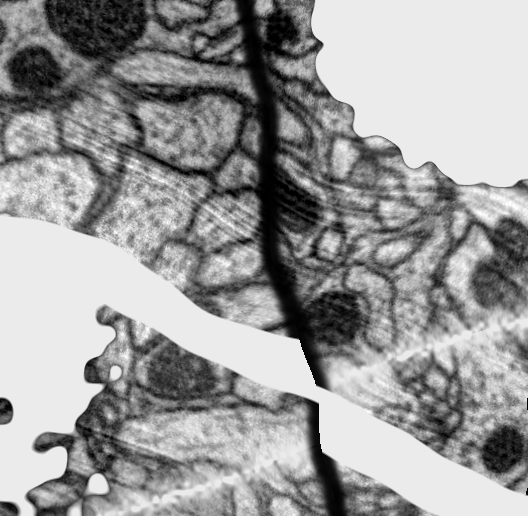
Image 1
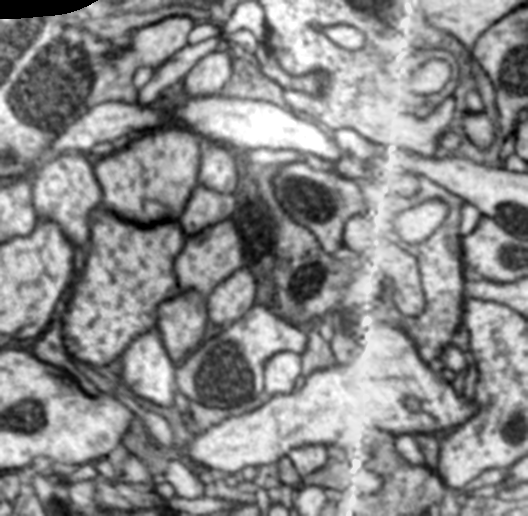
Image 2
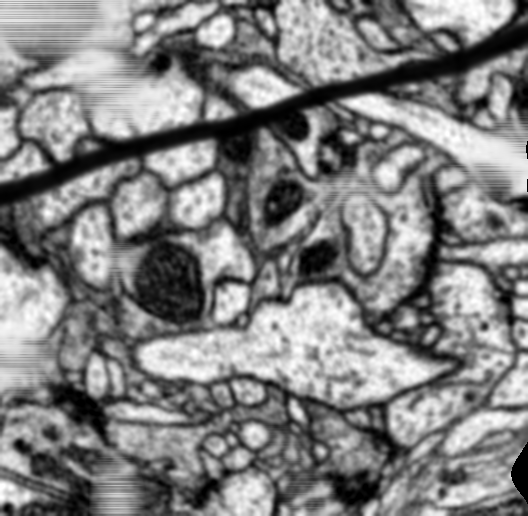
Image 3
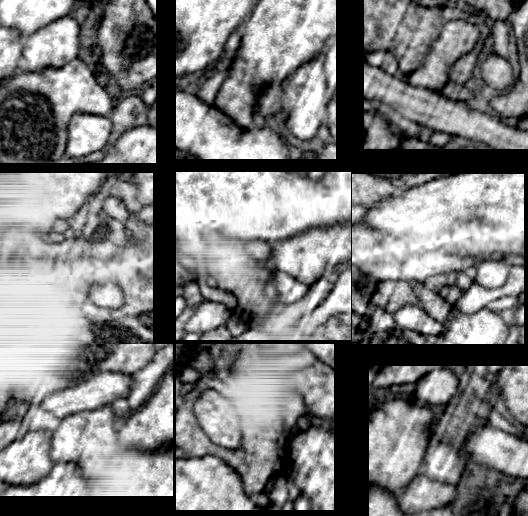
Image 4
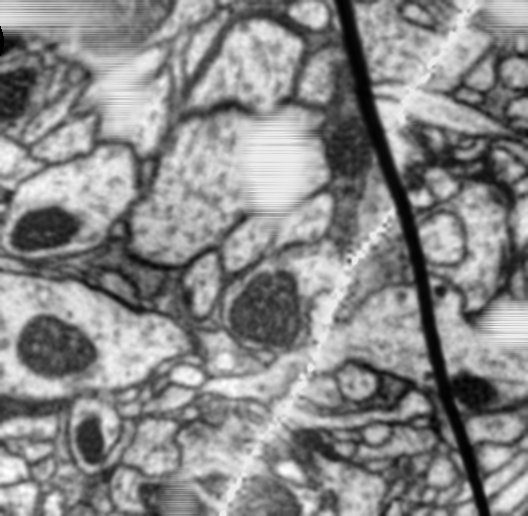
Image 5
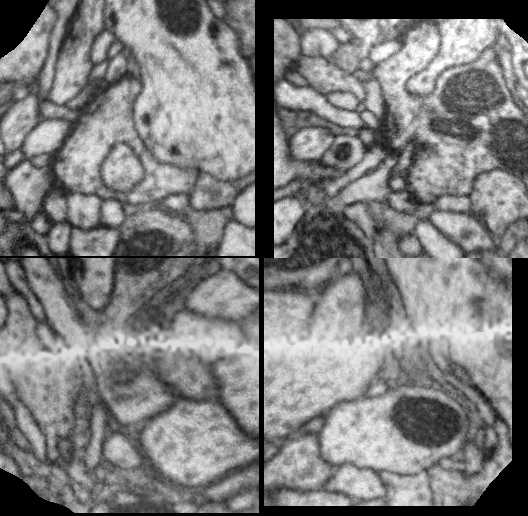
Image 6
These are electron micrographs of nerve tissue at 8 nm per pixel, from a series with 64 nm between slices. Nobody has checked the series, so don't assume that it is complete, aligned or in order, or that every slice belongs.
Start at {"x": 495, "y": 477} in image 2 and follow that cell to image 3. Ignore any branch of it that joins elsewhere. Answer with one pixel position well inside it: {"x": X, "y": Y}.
{"x": 423, "y": 449}

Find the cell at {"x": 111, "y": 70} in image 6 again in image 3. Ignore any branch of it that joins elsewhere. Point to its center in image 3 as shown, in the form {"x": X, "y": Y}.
{"x": 405, "y": 316}

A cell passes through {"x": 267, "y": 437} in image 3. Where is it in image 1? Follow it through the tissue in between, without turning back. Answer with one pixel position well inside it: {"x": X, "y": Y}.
{"x": 286, "y": 512}

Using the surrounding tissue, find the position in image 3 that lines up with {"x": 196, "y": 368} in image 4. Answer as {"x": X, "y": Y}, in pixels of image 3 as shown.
{"x": 347, "y": 171}

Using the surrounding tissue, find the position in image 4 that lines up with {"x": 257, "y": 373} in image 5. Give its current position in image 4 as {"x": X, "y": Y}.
{"x": 381, "y": 201}

